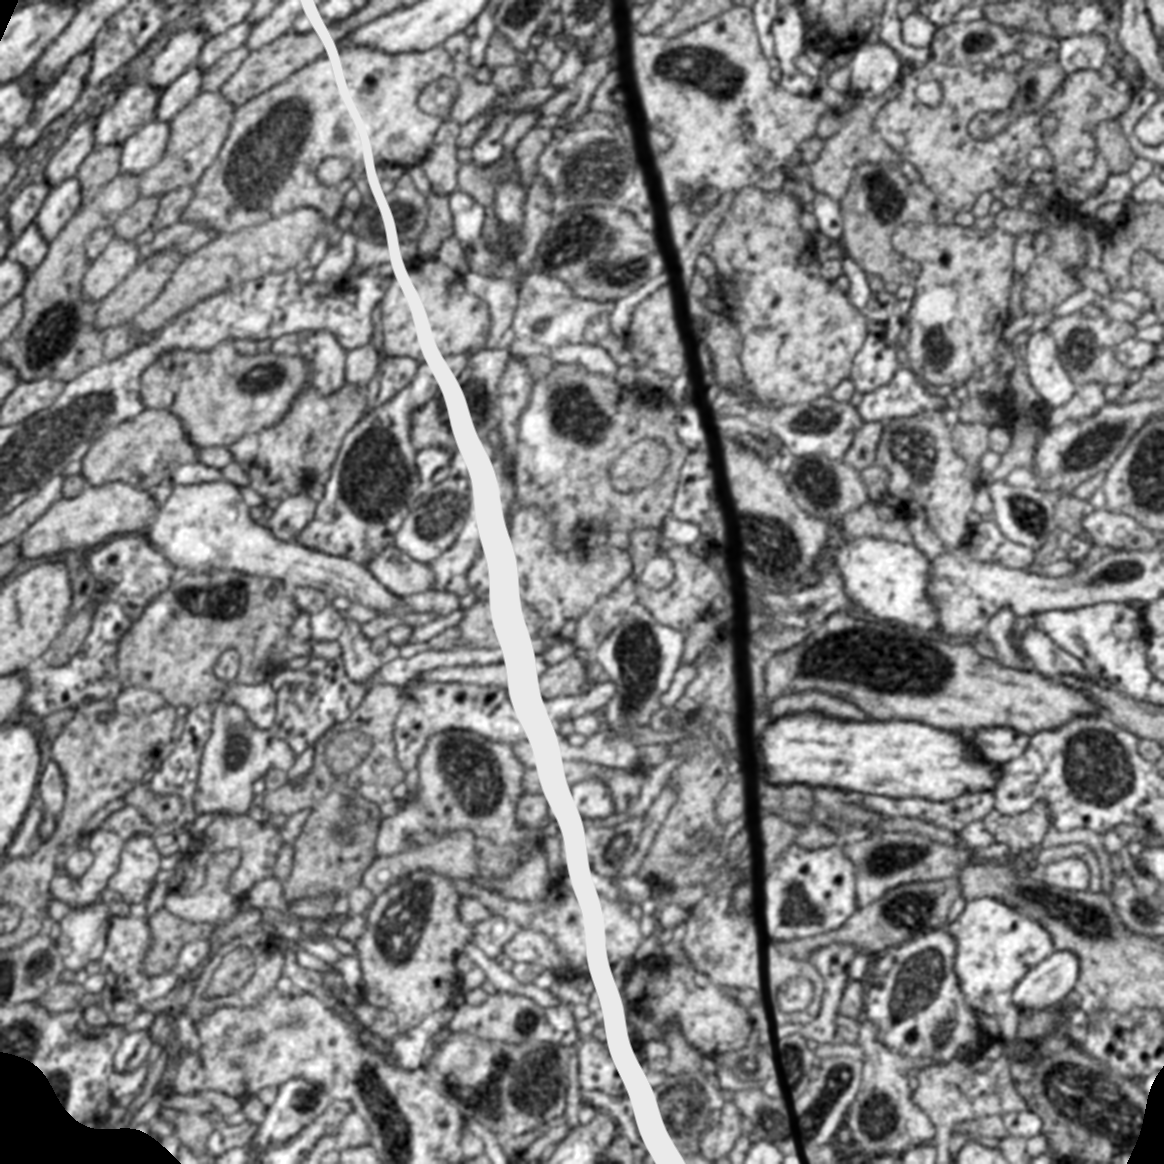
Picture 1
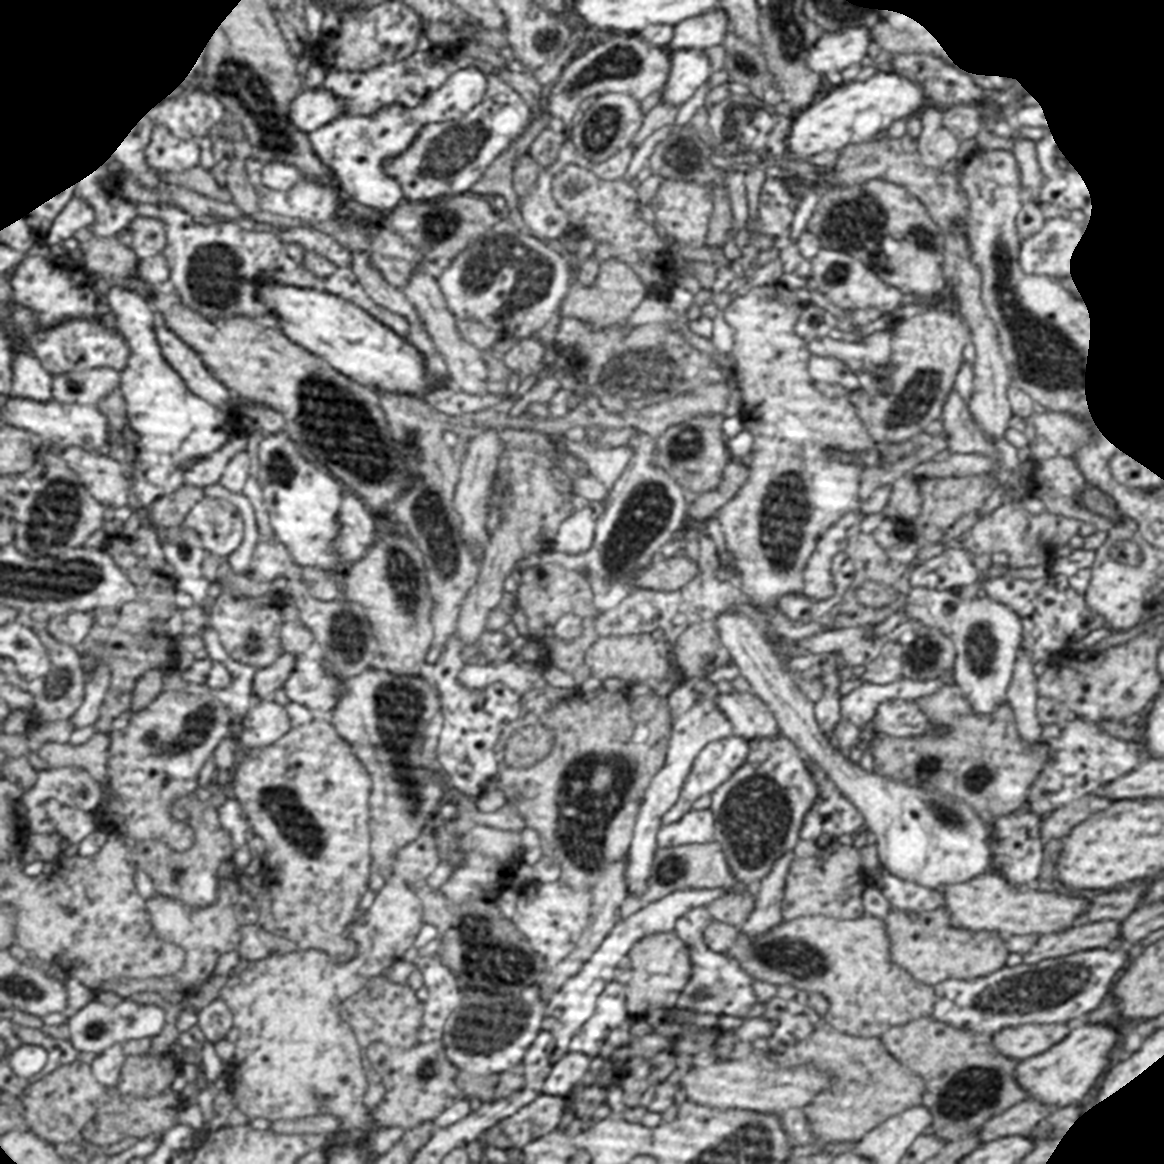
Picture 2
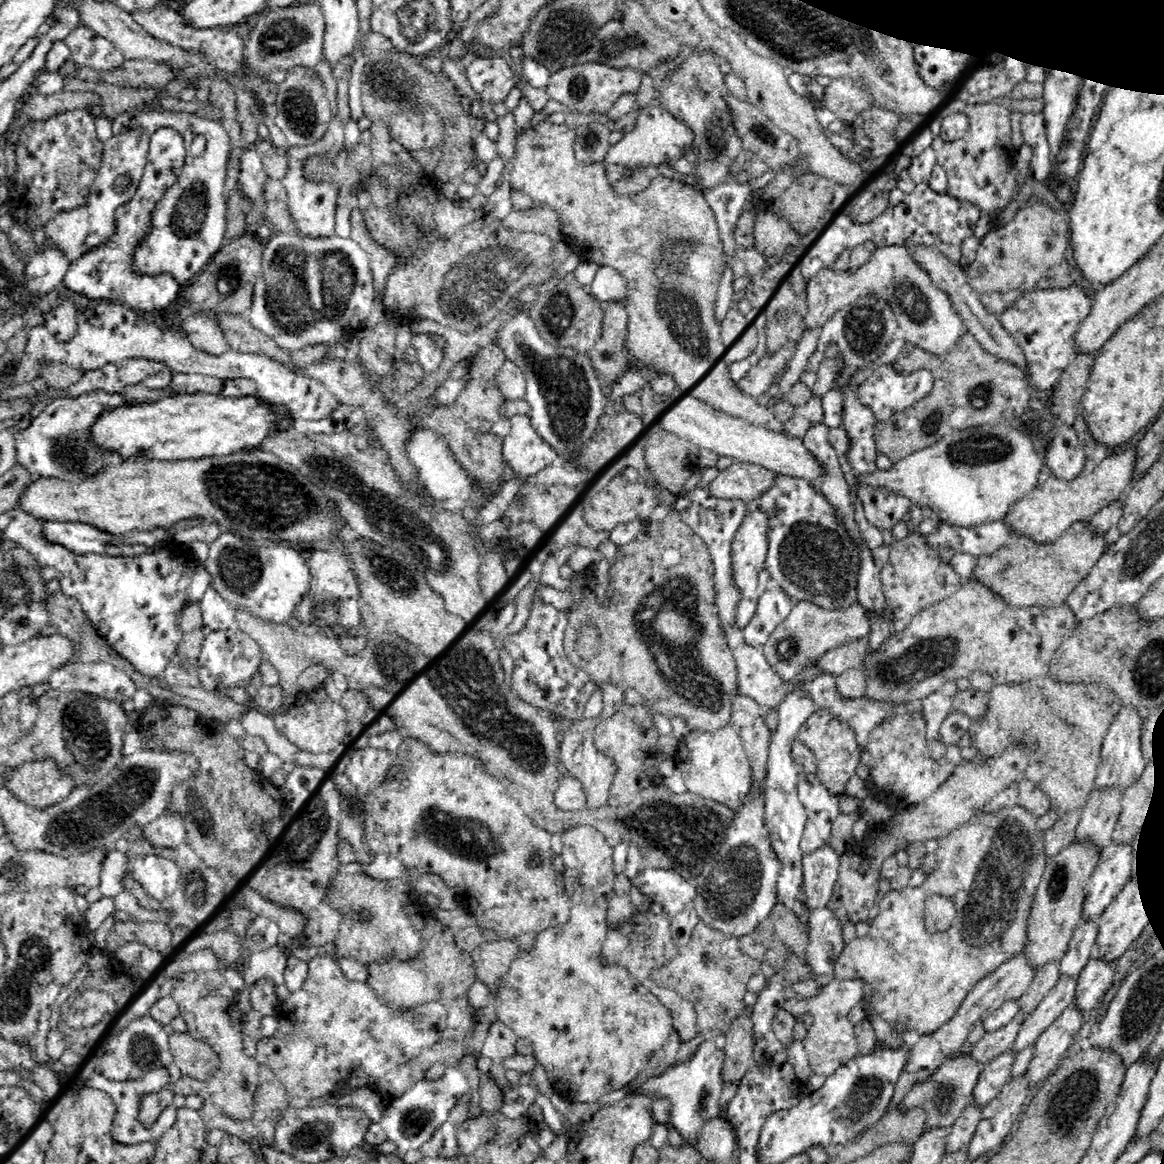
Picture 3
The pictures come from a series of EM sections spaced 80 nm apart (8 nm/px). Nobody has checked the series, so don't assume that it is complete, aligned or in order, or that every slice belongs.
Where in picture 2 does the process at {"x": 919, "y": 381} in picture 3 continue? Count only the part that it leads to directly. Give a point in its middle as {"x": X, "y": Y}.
{"x": 893, "y": 717}

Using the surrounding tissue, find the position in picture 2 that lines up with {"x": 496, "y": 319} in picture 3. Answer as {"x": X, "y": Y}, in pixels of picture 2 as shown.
{"x": 633, "y": 412}

